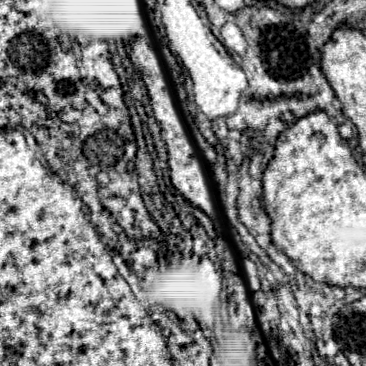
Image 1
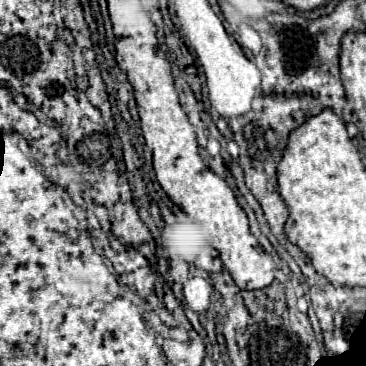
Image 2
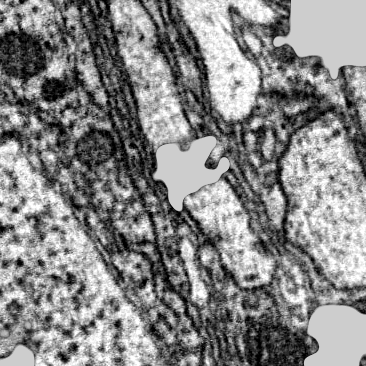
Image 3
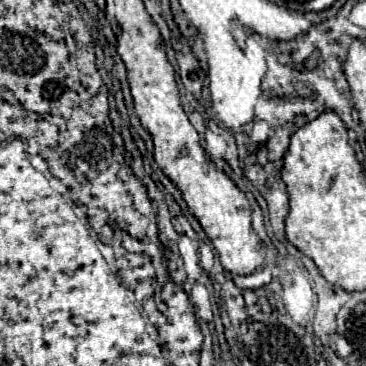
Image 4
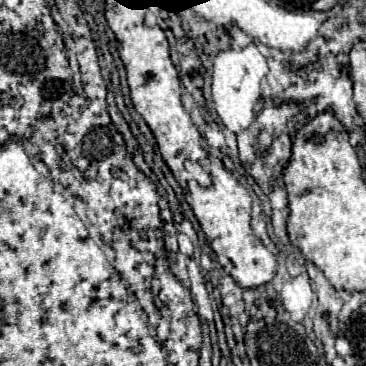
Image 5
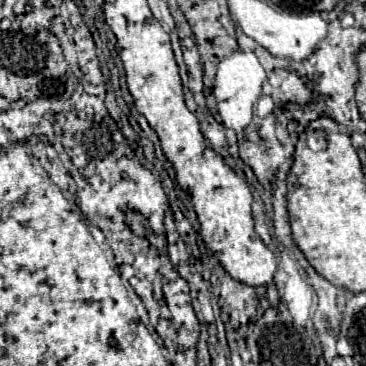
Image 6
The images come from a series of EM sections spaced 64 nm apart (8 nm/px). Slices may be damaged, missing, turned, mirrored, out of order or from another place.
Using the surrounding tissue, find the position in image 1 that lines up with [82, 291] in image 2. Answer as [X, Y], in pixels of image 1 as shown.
[90, 289]

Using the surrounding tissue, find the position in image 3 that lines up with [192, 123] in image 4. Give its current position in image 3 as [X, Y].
[192, 123]

